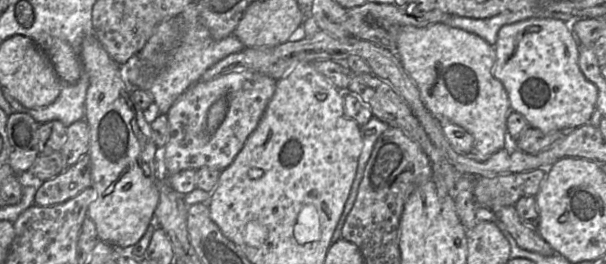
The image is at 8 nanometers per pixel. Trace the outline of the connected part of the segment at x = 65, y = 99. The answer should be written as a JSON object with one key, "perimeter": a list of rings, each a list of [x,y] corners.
{"perimeter":[[[82,71],[75,84],[62,84],[57,99],[44,107],[27,108],[28,114],[39,124],[53,120],[61,121],[66,127],[85,118],[85,100],[89,78]]]}

